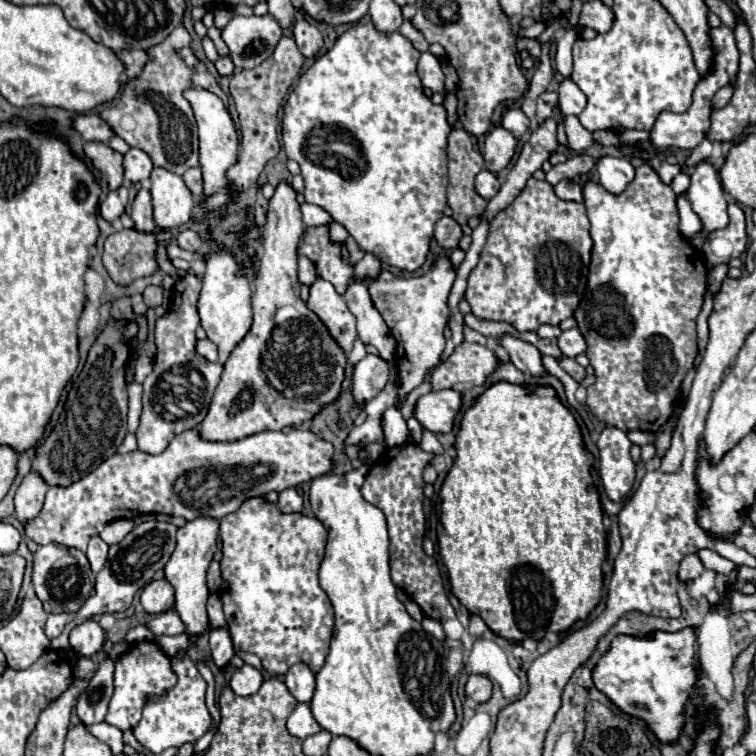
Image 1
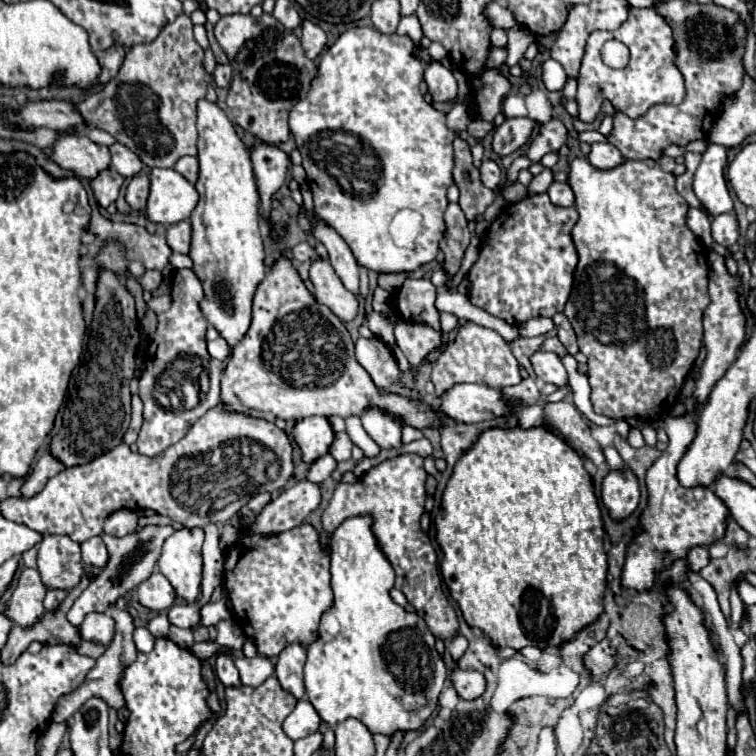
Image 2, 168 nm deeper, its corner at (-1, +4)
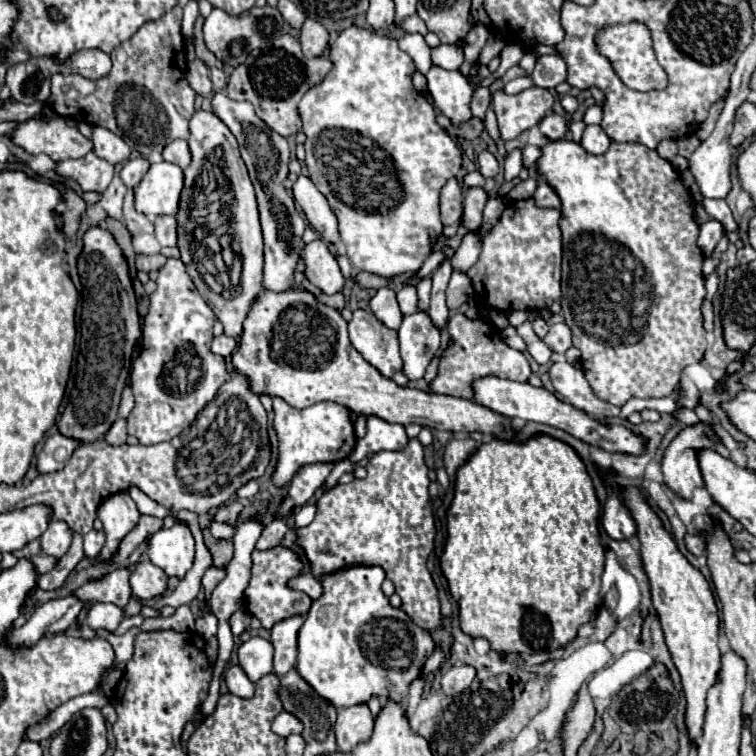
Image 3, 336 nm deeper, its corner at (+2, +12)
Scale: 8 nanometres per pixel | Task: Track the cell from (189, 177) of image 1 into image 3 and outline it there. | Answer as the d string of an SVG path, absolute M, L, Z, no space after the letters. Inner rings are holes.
M172 140L170 144L166 144L166 148L162 150L162 156L166 162L172 162L180 168L186 168L190 164L190 150L188 150L188 142L186 140Z

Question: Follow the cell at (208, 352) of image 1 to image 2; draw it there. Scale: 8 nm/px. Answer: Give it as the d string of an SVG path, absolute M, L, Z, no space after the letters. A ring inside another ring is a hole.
M223 338L209 340L209 342L207 342L207 350L209 350L209 354L211 354L213 358L217 358L217 360L225 360L225 358L231 354L231 348L229 348L229 344L227 344Z

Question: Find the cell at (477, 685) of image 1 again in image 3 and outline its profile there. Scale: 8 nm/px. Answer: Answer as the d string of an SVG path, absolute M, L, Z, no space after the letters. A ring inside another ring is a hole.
M456 664L456 666L452 666L452 668L450 668L448 672L444 672L444 676L442 676L442 682L440 682L442 694L444 694L444 696L456 696L458 692L466 690L466 688L472 684L474 676L476 676L476 670L474 670L472 666L466 666L466 664Z

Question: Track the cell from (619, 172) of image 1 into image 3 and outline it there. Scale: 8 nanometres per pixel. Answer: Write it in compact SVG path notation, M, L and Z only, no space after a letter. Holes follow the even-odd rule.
M586 126L584 134L582 134L582 148L590 154L604 154L610 146L610 138L606 136L606 132L600 126Z

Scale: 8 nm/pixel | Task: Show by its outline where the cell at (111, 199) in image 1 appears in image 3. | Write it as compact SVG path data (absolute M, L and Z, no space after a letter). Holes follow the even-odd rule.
M88 152L84 158L56 162L54 172L62 178L74 178L84 192L104 192L114 176L114 166Z

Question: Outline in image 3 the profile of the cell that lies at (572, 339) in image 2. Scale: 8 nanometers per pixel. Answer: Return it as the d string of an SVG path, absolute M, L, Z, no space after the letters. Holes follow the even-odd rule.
M562 322L562 324L552 324L548 334L542 338L546 342L546 346L552 350L552 352L558 352L558 354L564 354L570 346L572 346L572 334L570 334L570 328Z

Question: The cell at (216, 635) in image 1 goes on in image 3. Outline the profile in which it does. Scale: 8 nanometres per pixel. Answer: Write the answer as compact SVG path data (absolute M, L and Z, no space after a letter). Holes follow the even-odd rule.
M232 664L226 668L226 686L232 694L236 694L240 698L250 698L250 696L254 696L254 690L256 690L238 664Z

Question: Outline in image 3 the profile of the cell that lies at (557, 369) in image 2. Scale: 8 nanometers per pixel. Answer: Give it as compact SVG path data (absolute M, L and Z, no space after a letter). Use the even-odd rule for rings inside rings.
M556 362L550 368L550 378L556 388L556 392L572 406L596 416L596 418L612 418L620 414L620 408L614 404L606 404L600 400L594 390L590 388L590 382L586 380L584 372L570 366L568 362Z

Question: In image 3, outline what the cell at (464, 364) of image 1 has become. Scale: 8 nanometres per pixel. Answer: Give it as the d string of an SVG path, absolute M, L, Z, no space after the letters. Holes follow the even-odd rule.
M456 314L448 322L448 334L450 334L454 346L442 352L438 376L430 384L432 392L456 396L456 398L474 398L472 384L474 384L474 380L484 378L484 376L498 376L498 378L528 382L532 370L530 370L526 356L522 352L510 348L500 338L500 332L492 324L488 324L484 320L472 322L472 320L464 318L464 314Z

